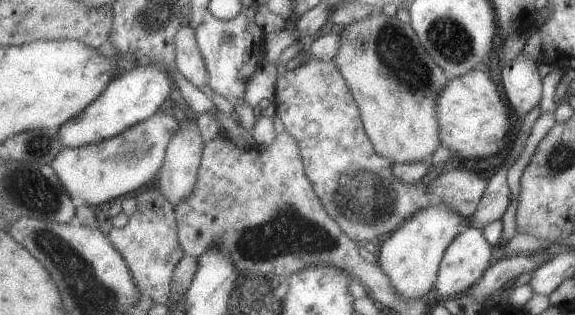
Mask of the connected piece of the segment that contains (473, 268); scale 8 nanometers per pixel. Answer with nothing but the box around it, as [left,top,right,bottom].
[437,226,491,296]

